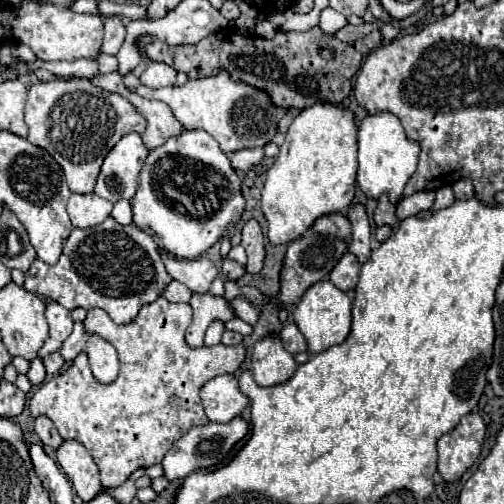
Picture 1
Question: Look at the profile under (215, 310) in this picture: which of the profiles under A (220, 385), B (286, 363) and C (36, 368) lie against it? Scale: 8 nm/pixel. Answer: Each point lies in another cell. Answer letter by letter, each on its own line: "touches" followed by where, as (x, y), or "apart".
A: apart
B: apart
C: apart

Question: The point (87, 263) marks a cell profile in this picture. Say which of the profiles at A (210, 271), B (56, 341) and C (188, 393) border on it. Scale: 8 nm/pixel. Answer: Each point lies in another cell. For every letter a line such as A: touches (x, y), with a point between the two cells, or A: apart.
A: touches (164, 264)
B: touches (60, 304)
C: touches (127, 323)

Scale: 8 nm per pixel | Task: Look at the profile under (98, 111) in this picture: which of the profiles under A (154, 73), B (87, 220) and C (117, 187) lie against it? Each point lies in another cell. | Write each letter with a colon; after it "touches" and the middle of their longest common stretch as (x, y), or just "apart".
A: apart
B: touches (82, 194)
C: touches (109, 151)

